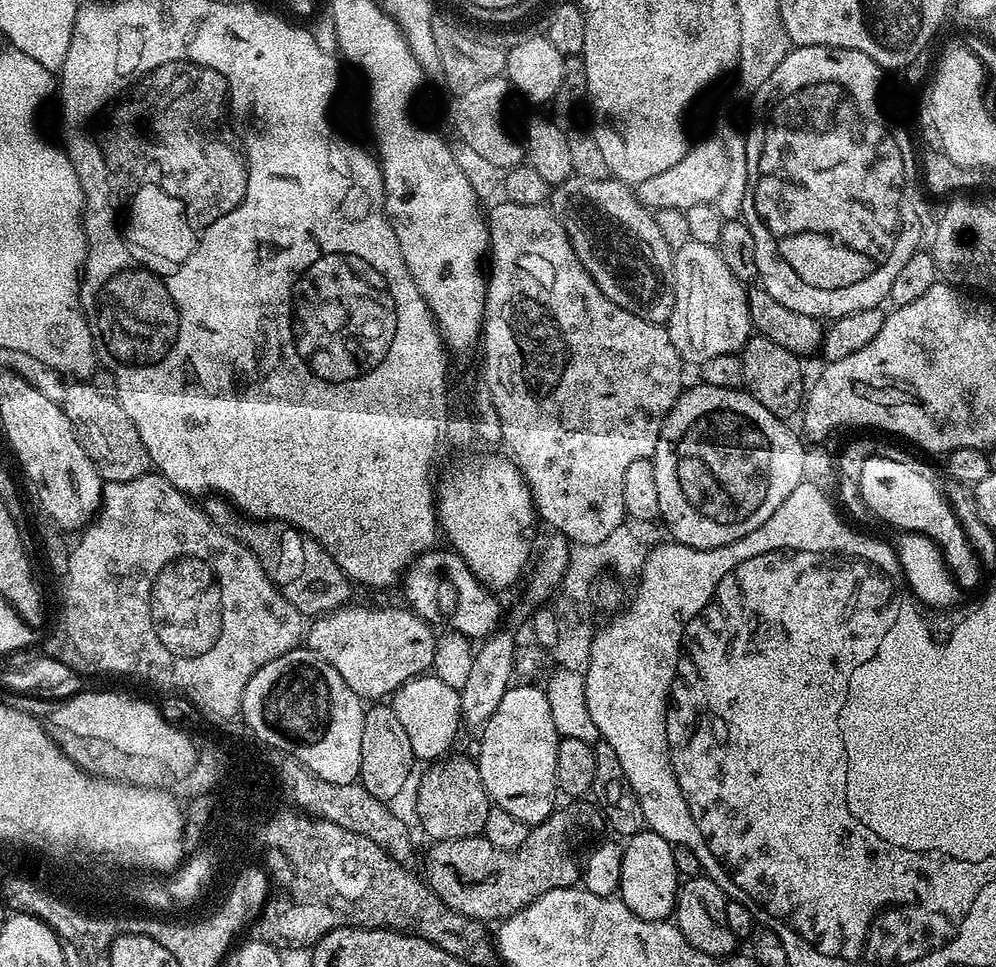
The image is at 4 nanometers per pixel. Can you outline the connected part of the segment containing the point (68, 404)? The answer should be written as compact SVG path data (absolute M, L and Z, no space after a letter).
M72 382L68 384L66 394L62 398L62 407L66 418L70 418L74 426L80 445L96 463L101 481L130 482L146 475L152 468L152 459L138 434L138 426L130 422L130 414L122 410L120 401L115 396L107 396L94 390L91 382Z

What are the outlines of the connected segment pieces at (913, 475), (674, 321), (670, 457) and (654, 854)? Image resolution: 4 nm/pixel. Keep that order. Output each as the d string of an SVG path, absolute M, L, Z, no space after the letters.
M877 454L862 466L858 479L858 491L877 521L893 524L901 533L928 536L940 548L941 554L961 589L976 588L980 584L980 560L960 525L948 500L936 489L936 484L924 472L919 472L904 460Z
M688 240L681 248L675 249L672 258L672 289L674 306L666 327L670 342L674 342L674 350L678 350L681 361L688 363L689 360L693 366L699 366L706 358L718 358L718 354L739 353L753 336L754 329L748 309L748 288L734 274L730 274L730 266L722 262L722 254L715 244Z
M703 382L697 385L697 388L685 387L672 409L668 411L668 417L664 419L664 425L660 431L656 453L650 459L654 466L654 482L658 482L659 519L664 520L665 526L672 531L671 539L677 544L685 544L691 548L717 548L750 534L750 530L758 530L758 526L762 526L762 522L766 522L766 518L770 518L770 514L774 514L774 510L778 510L778 506L782 506L786 498L790 498L790 494L804 480L806 448L805 445L800 445L801 437L799 435L796 437L784 425L787 423L781 417L770 414L770 410L766 410L766 406L762 406L762 402L748 395L747 391L738 388L719 388Z
M645 830L636 836L627 837L623 845L622 874L618 889L619 899L624 905L644 920L667 921L676 907L678 873L674 866L673 845L657 832Z

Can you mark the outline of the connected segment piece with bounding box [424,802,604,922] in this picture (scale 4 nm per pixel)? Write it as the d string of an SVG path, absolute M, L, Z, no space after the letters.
M580 802L577 803L580 804L578 806L562 810L555 809L542 823L533 825L522 846L507 853L506 857L503 853L497 853L483 835L471 836L468 839L435 841L426 856L426 874L424 876L428 886L447 907L473 920L483 922L496 920L495 922L498 922L513 916L530 902L536 901L542 894L548 893L552 889L552 884L562 885L562 874L570 872L568 852L576 852L575 846L578 840L590 835L598 827L603 827L603 815L599 809L591 803L590 805L584 803L588 802Z

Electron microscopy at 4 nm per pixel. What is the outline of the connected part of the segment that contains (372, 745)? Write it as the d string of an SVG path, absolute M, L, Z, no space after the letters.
M371 705L364 714L362 762L358 780L370 795L383 802L390 802L403 790L416 759L406 730L398 721L397 715L389 705L382 705Z

